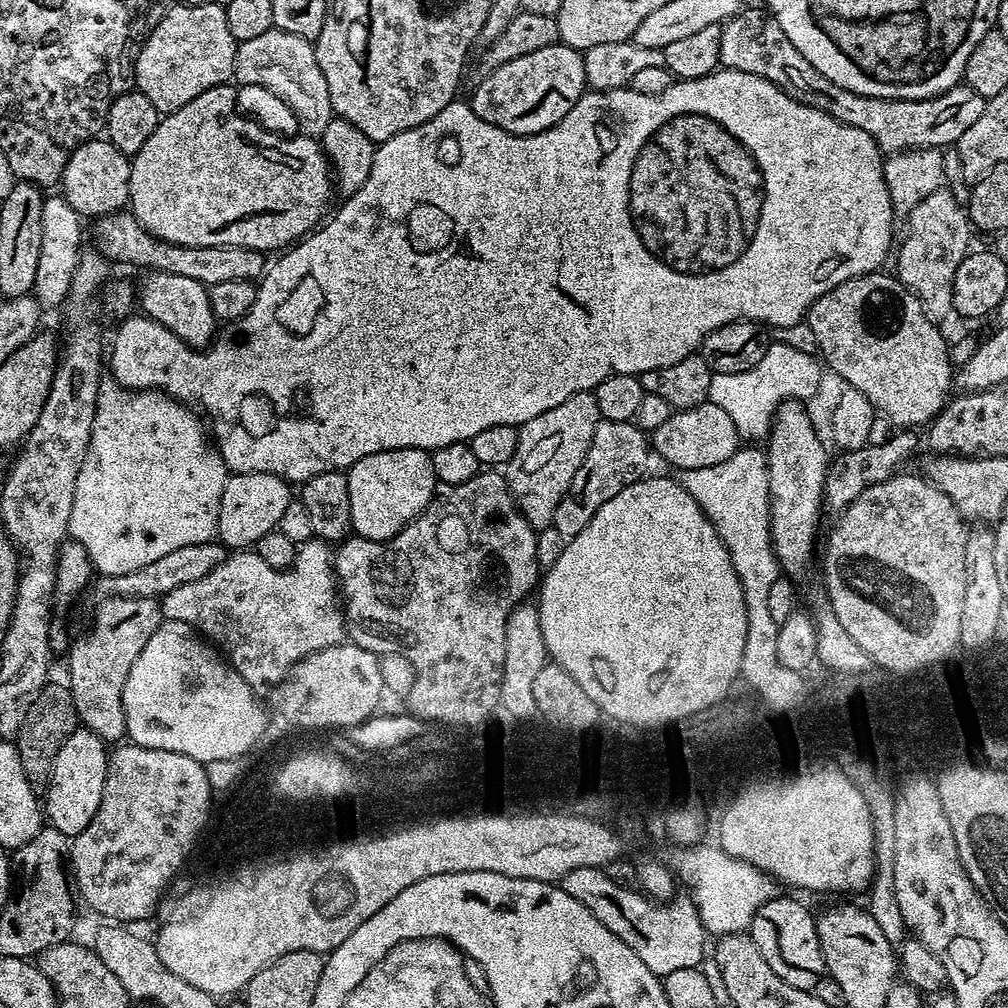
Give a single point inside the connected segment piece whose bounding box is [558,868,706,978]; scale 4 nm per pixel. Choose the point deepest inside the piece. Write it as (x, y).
(668, 937)

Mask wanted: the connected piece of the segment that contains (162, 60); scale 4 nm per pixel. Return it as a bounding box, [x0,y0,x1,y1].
[135,3,237,114]

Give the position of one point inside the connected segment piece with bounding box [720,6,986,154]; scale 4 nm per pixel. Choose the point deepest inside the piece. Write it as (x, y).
(752, 42)

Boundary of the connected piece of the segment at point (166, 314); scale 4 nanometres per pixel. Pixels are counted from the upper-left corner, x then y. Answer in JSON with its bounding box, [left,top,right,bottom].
[138,271,218,350]

